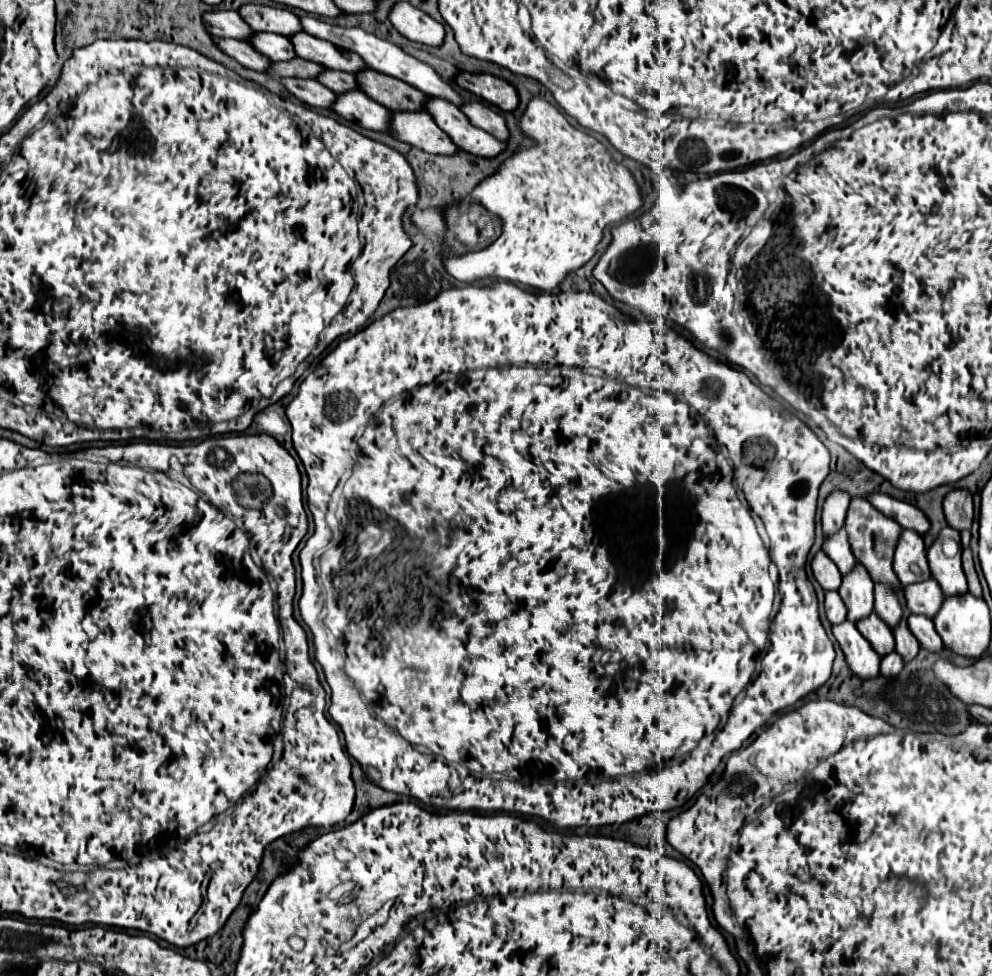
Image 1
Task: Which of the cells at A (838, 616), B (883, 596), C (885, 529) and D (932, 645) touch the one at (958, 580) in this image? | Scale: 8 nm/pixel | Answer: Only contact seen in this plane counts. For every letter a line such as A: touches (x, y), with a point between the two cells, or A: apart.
A: apart
B: apart
C: apart
D: apart

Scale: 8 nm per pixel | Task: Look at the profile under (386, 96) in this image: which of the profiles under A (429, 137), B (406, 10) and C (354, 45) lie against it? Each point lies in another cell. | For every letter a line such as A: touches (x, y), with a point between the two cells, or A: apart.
A: touches (409, 111)
B: apart
C: touches (400, 80)

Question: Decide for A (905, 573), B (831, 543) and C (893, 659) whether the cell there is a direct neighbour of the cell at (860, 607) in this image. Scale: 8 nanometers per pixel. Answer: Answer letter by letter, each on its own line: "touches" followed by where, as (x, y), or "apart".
A: apart
B: touches (851, 570)
C: apart

